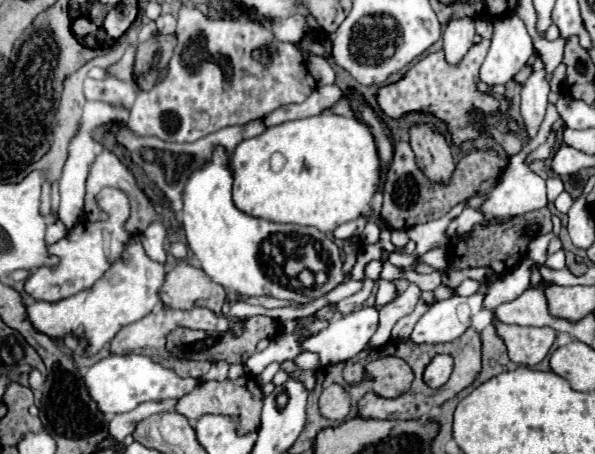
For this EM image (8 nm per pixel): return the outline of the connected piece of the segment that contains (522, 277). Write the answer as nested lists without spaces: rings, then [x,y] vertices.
[[[524,258],[504,278],[496,278],[492,282],[486,282],[482,286],[482,292],[484,292],[484,304],[482,304],[482,308],[492,312],[500,304],[518,298],[530,286],[530,266],[534,266],[534,262],[530,258]]]

